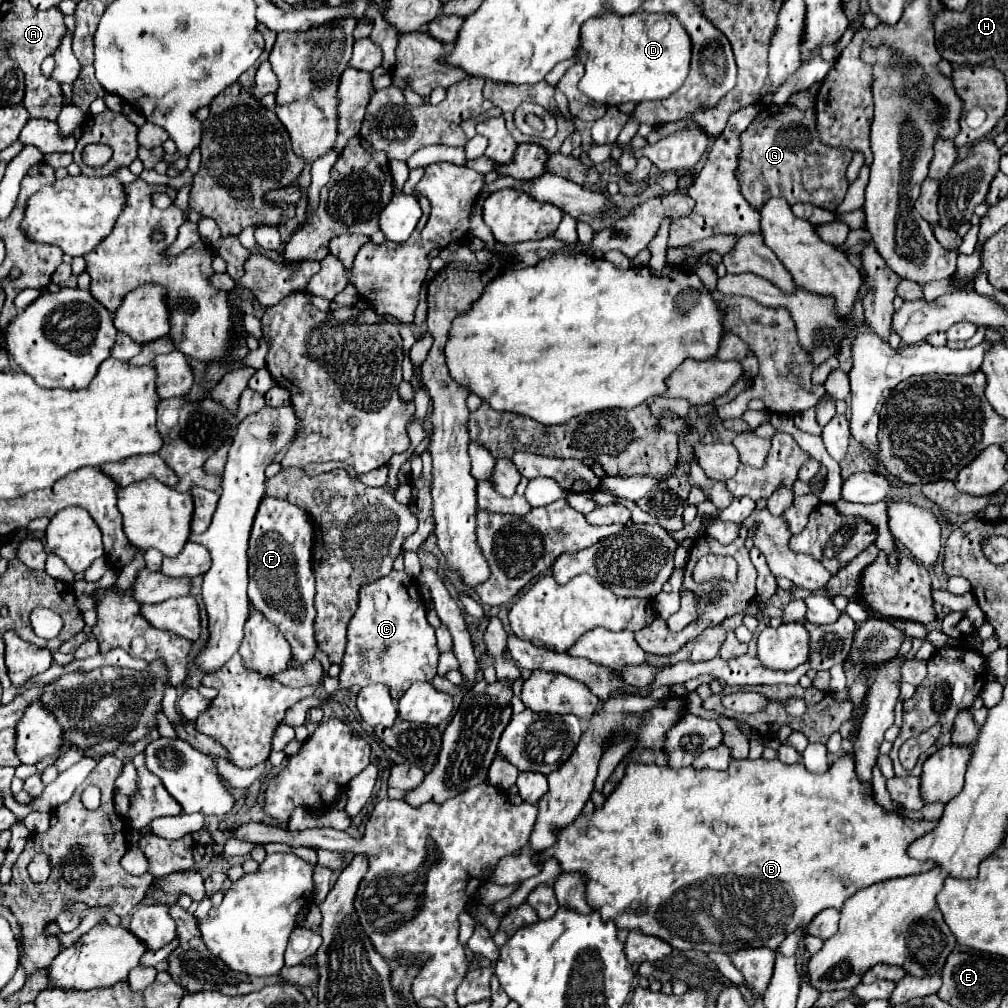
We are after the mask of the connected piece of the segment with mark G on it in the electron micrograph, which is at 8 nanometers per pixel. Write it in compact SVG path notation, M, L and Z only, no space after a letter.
M789 104L767 106L757 114L753 124L749 124L749 128L745 132L741 132L739 140L741 140L741 154L739 154L739 166L735 170L735 176L741 186L741 194L753 208L759 210L765 204L765 200L781 196L791 206L797 204L797 202L793 202L793 198L809 198L807 200L809 204L835 212L835 208L845 198L845 192L849 186L847 178L845 178L845 170L851 162L851 152L847 148L825 148L825 144L821 144L817 140L813 108L801 112Z

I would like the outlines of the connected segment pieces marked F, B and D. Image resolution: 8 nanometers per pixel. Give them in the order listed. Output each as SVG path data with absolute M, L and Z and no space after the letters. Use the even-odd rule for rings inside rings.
M267 494L261 498L261 506L257 510L251 538L249 538L249 600L253 608L261 608L273 624L279 626L287 642L291 644L293 656L299 662L307 662L315 656L315 578L311 566L311 548L313 548L313 526L309 516L277 498L269 498Z
M845 754L833 766L823 774L809 772L803 764L783 764L779 760L731 760L729 768L723 772L717 770L697 770L693 766L673 770L669 766L651 766L651 764L627 764L625 776L621 784L607 796L603 808L595 810L589 818L585 814L579 814L577 820L565 828L557 828L555 838L557 842L539 852L535 856L537 862L545 862L549 858L555 858L561 866L561 872L579 872L585 876L585 900L591 908L595 908L601 916L611 916L617 928L625 930L637 930L641 934L657 936L671 944L679 952L737 952L741 948L759 948L767 946L775 950L787 934L791 934L797 926L807 926L821 910L825 908L837 908L841 910L843 902L853 896L863 886L871 886L875 882L883 882L889 878L909 876L915 872L925 872L933 868L933 862L917 862L907 856L907 846L923 836L925 832L931 832L931 828L937 822L913 822L905 818L901 812L885 812L879 808L875 800L865 800L865 784L857 780L853 772L853 754Z
M607 12L603 18L593 18L583 24L581 46L587 52L587 60L579 88L591 100L607 106L663 100L679 90L689 74L691 40L673 14L635 12L629 16L617 16Z

